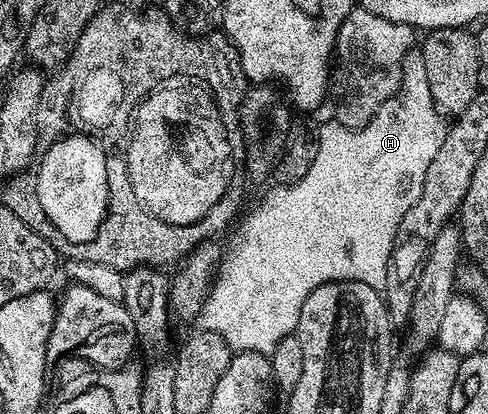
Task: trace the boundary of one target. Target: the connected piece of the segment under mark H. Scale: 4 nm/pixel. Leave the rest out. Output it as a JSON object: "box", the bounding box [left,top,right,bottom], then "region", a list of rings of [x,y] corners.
{"box":[197,48,448,356],"region":[[[413,48],[405,56],[403,61],[403,79],[399,81],[399,91],[371,118],[368,126],[357,130],[350,130],[349,127],[341,125],[340,122],[328,120],[320,130],[317,130],[317,141],[315,143],[315,155],[313,164],[309,164],[309,172],[301,176],[301,180],[287,185],[276,185],[276,190],[271,190],[259,202],[259,207],[248,216],[243,222],[243,231],[239,234],[239,243],[231,250],[231,255],[222,259],[221,265],[211,283],[211,289],[207,291],[201,307],[197,313],[198,325],[209,332],[217,332],[231,346],[232,351],[251,351],[253,353],[270,356],[273,348],[285,336],[295,334],[299,329],[299,317],[301,316],[301,304],[317,288],[326,282],[360,282],[369,284],[376,288],[386,287],[387,269],[391,253],[395,250],[395,243],[400,237],[399,225],[401,220],[405,220],[405,212],[417,204],[417,196],[421,196],[421,188],[425,184],[425,172],[429,172],[429,164],[433,161],[433,156],[441,149],[441,140],[445,140],[448,123],[443,115],[437,112],[433,104],[433,96],[429,92],[429,72],[425,72],[425,60],[422,49]]]}

